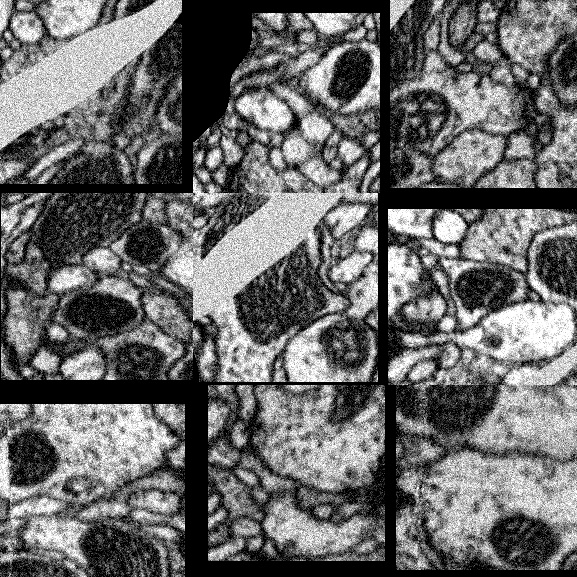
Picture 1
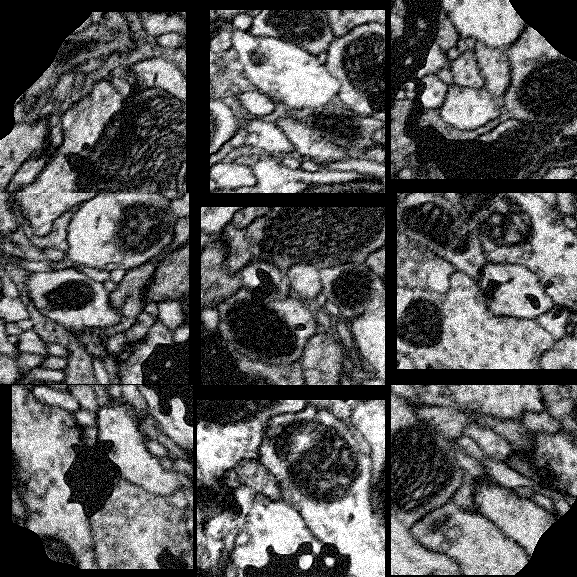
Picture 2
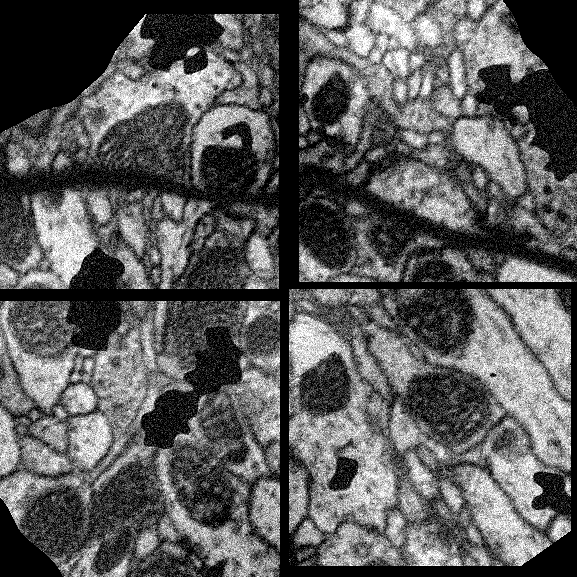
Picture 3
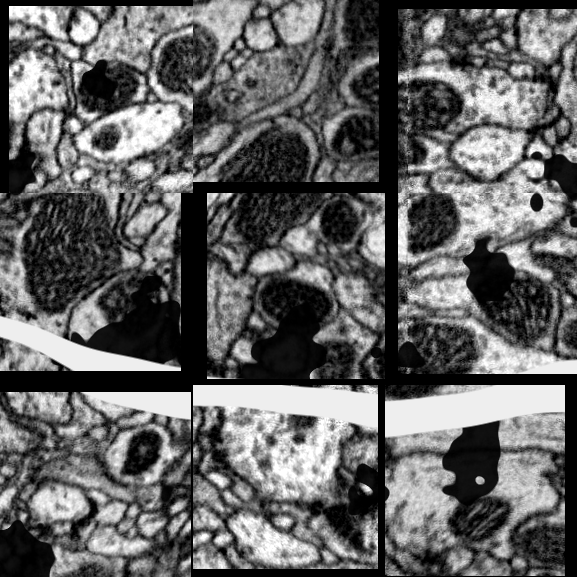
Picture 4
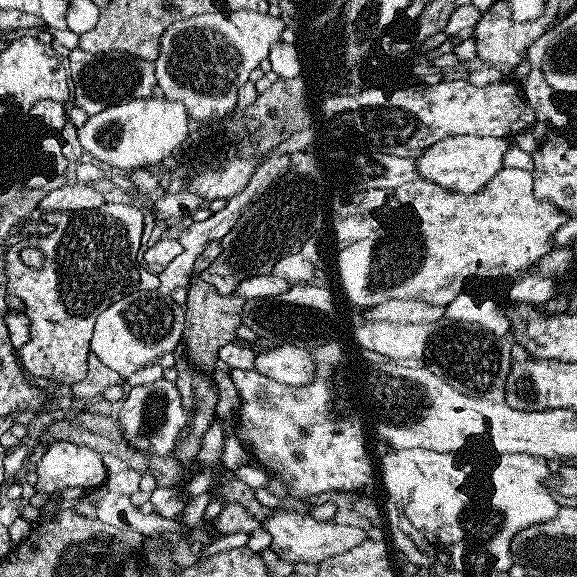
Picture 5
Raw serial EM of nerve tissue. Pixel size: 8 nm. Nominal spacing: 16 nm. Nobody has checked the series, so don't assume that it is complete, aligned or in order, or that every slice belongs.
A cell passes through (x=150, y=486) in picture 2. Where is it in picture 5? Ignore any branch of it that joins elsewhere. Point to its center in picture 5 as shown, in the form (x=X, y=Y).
(x=298, y=538)

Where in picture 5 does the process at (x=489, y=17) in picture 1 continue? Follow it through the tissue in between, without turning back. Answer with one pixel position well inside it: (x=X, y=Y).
(x=465, y=17)

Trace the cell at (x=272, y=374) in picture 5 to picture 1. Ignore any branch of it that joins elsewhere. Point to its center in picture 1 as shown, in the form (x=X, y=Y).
(x=85, y=368)

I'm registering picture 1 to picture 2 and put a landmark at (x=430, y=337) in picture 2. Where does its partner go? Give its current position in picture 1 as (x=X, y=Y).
(x=48, y=462)

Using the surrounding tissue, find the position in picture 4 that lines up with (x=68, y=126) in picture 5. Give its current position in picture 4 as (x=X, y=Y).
(x=66, y=135)

